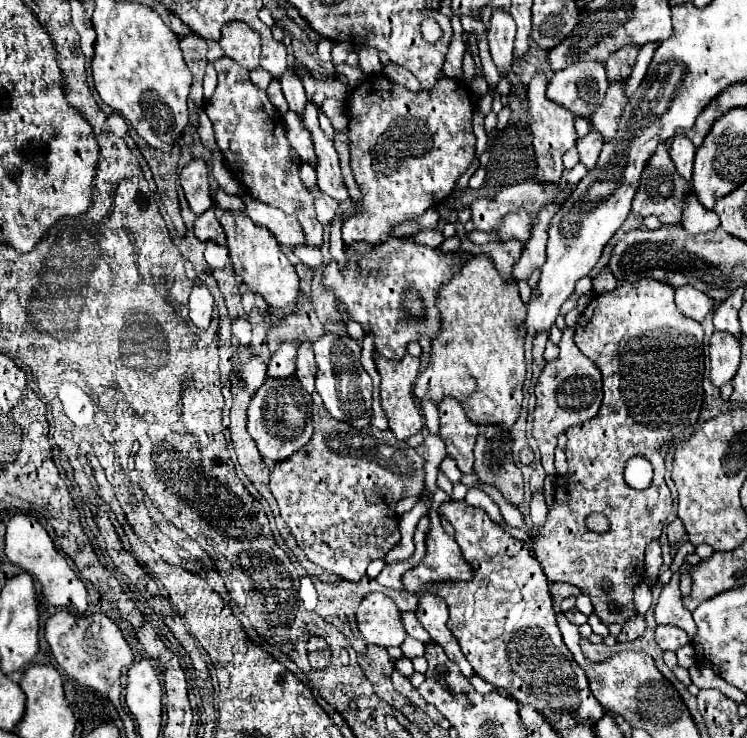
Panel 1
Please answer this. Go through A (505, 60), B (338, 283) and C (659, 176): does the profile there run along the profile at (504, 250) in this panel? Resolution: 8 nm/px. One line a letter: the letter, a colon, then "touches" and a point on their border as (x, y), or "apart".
A: apart
B: touches (466, 251)
C: apart

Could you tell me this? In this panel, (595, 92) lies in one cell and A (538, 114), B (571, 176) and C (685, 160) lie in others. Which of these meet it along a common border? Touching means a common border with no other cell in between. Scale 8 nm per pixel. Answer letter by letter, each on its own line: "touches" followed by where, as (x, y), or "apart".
A: touches (556, 103)
B: apart
C: apart

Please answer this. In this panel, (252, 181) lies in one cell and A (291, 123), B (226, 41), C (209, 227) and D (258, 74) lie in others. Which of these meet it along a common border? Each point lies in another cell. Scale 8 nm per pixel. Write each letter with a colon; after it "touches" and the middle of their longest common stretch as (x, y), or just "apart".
A: touches (289, 141)
B: touches (237, 63)
C: apart
D: touches (254, 84)

